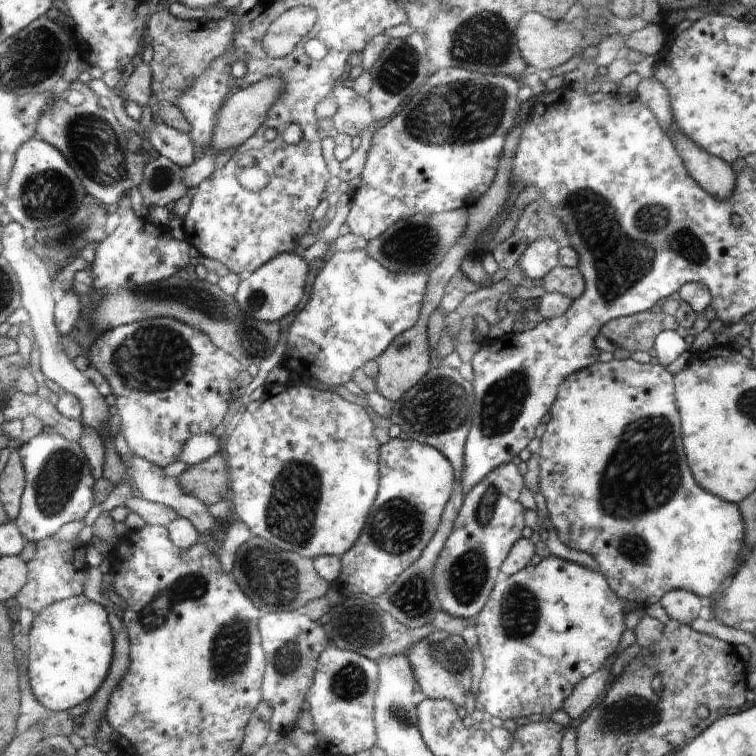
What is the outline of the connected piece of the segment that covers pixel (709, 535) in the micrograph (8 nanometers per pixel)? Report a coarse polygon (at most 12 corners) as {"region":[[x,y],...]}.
{"region":[[668,366],[560,386],[538,451],[561,542],[642,608],[745,560],[686,464]]}

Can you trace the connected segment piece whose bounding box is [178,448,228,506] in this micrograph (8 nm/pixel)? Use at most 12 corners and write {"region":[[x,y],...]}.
{"region":[[224,448],[178,477],[204,504],[226,499]]}

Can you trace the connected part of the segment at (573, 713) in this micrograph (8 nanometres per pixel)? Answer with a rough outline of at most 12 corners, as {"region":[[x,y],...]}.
{"region":[[610,670],[594,671],[580,682],[562,708],[571,720],[599,700]]}

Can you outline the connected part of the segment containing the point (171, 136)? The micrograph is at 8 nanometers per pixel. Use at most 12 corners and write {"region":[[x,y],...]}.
{"region":[[165,123],[148,131],[168,162],[188,168],[196,152],[188,133]]}

